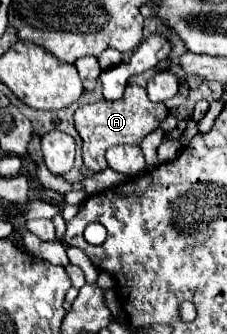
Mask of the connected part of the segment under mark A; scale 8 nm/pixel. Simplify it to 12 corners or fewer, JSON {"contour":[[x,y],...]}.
{"contour":[[145,88],[77,108],[89,170],[107,168],[115,144],[139,144],[169,116]]}

